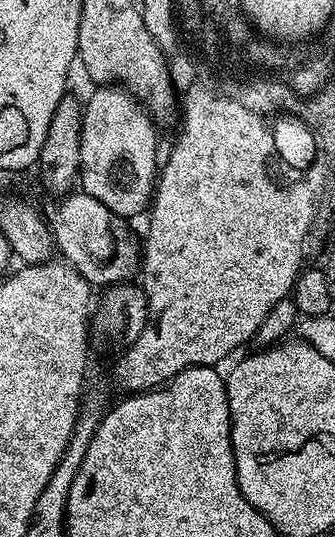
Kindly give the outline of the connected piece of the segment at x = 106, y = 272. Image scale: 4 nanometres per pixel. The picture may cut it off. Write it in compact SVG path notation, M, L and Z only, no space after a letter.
M70 193L65 197L59 198L58 203L54 207L54 212L48 215L48 226L50 234L54 237L54 245L61 258L70 266L76 269L76 273L80 273L80 277L84 277L89 281L91 288L105 289L115 285L125 284L127 281L139 274L140 271L140 239L130 232L130 227L125 218L116 213L112 213L112 209L108 209L108 205L104 205L96 197L85 193Z

